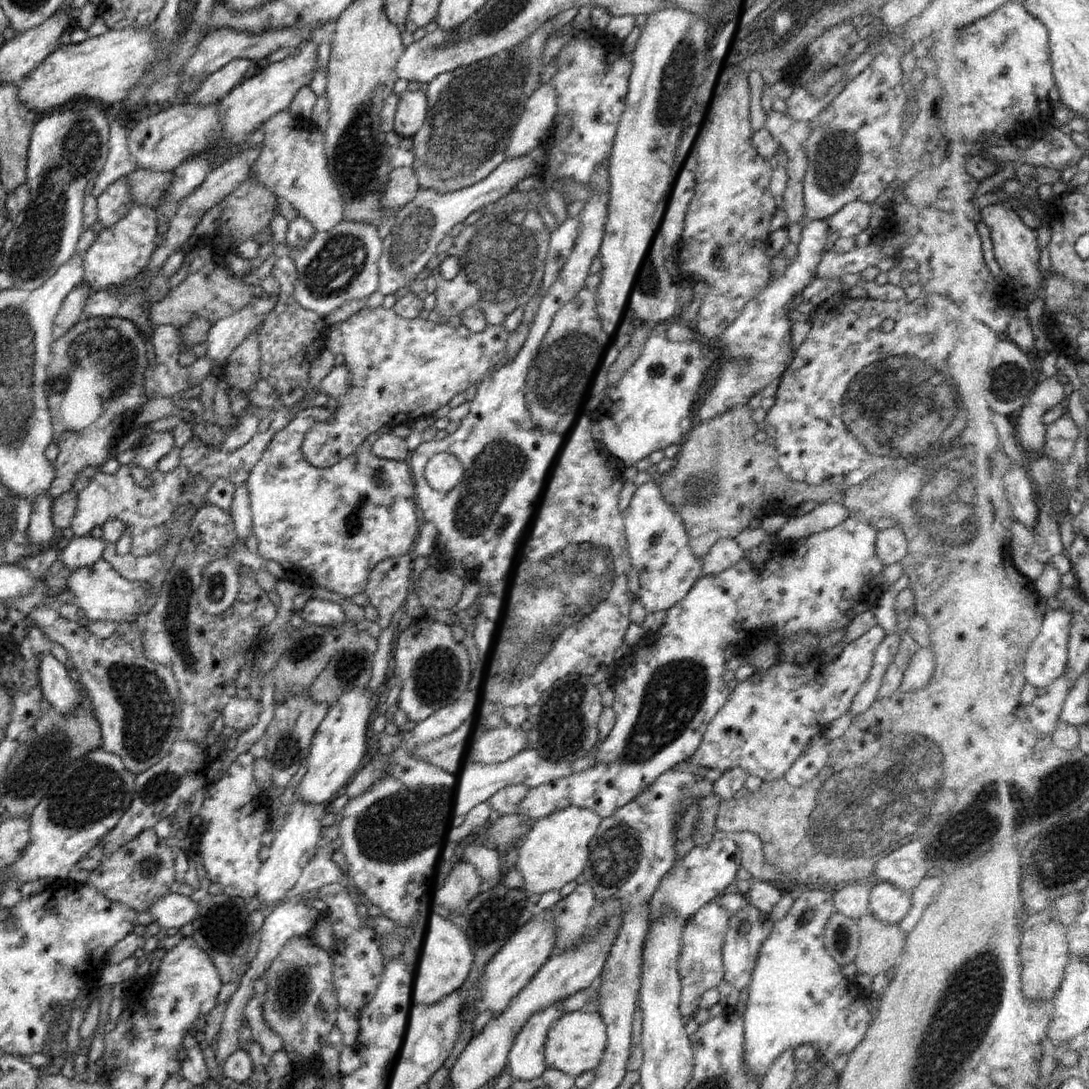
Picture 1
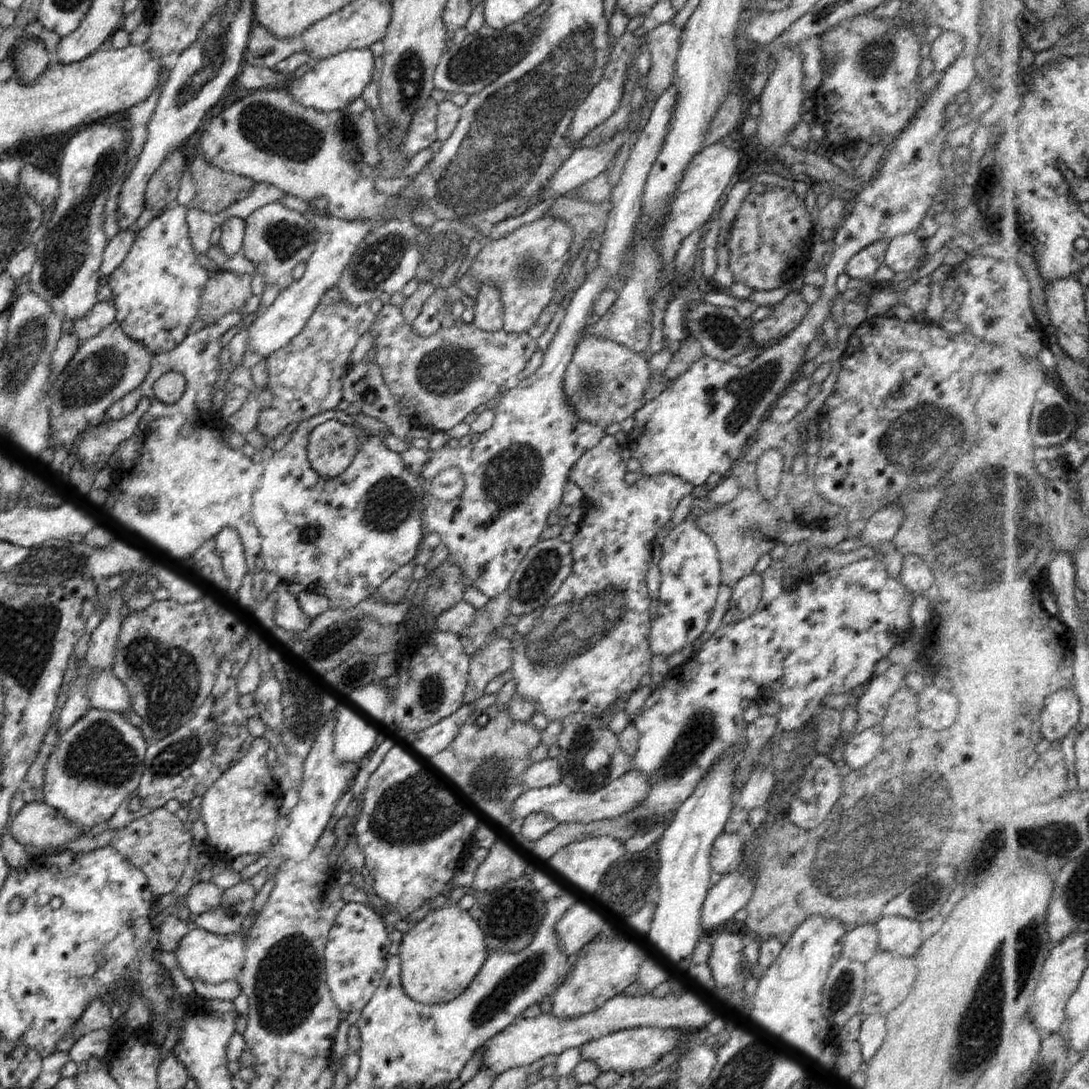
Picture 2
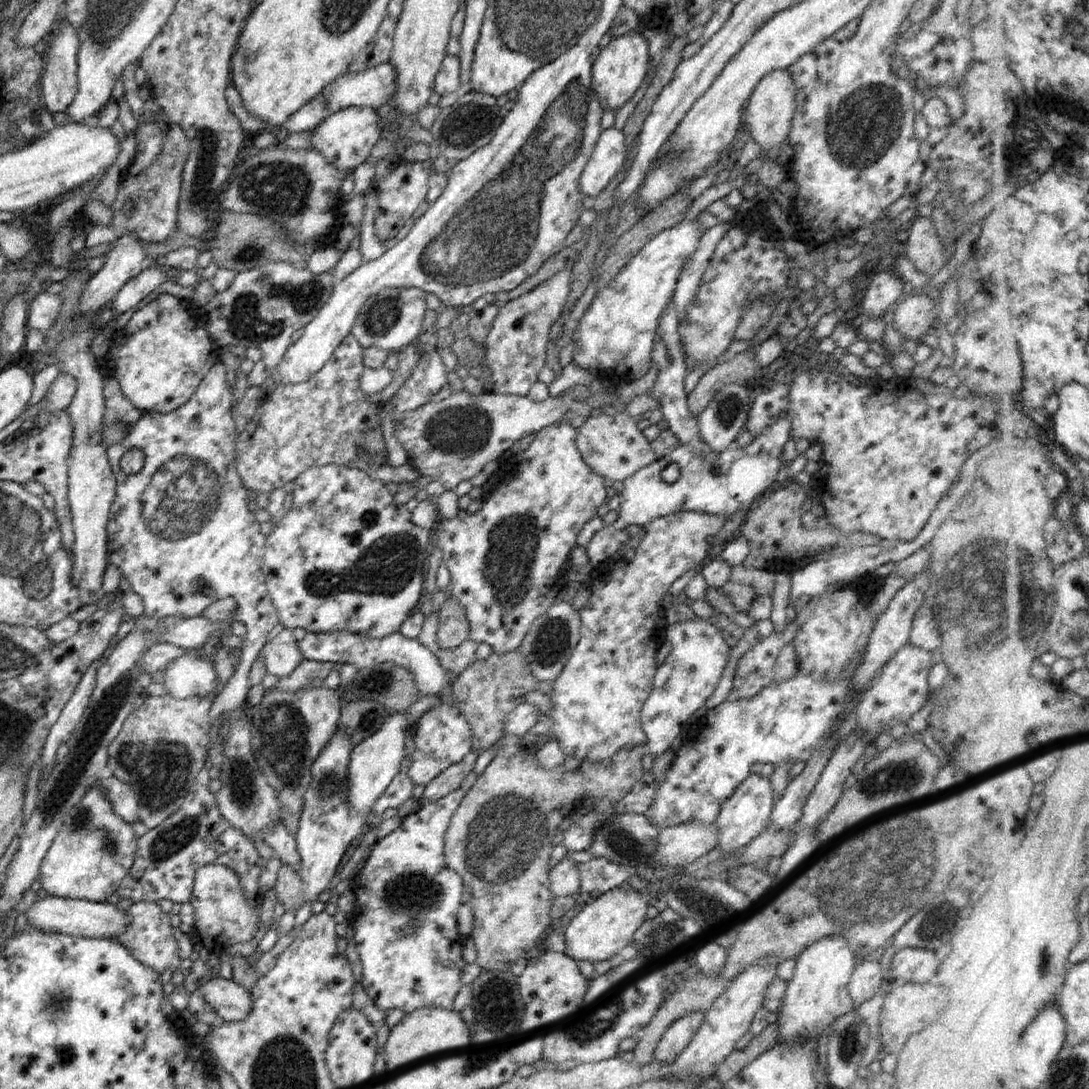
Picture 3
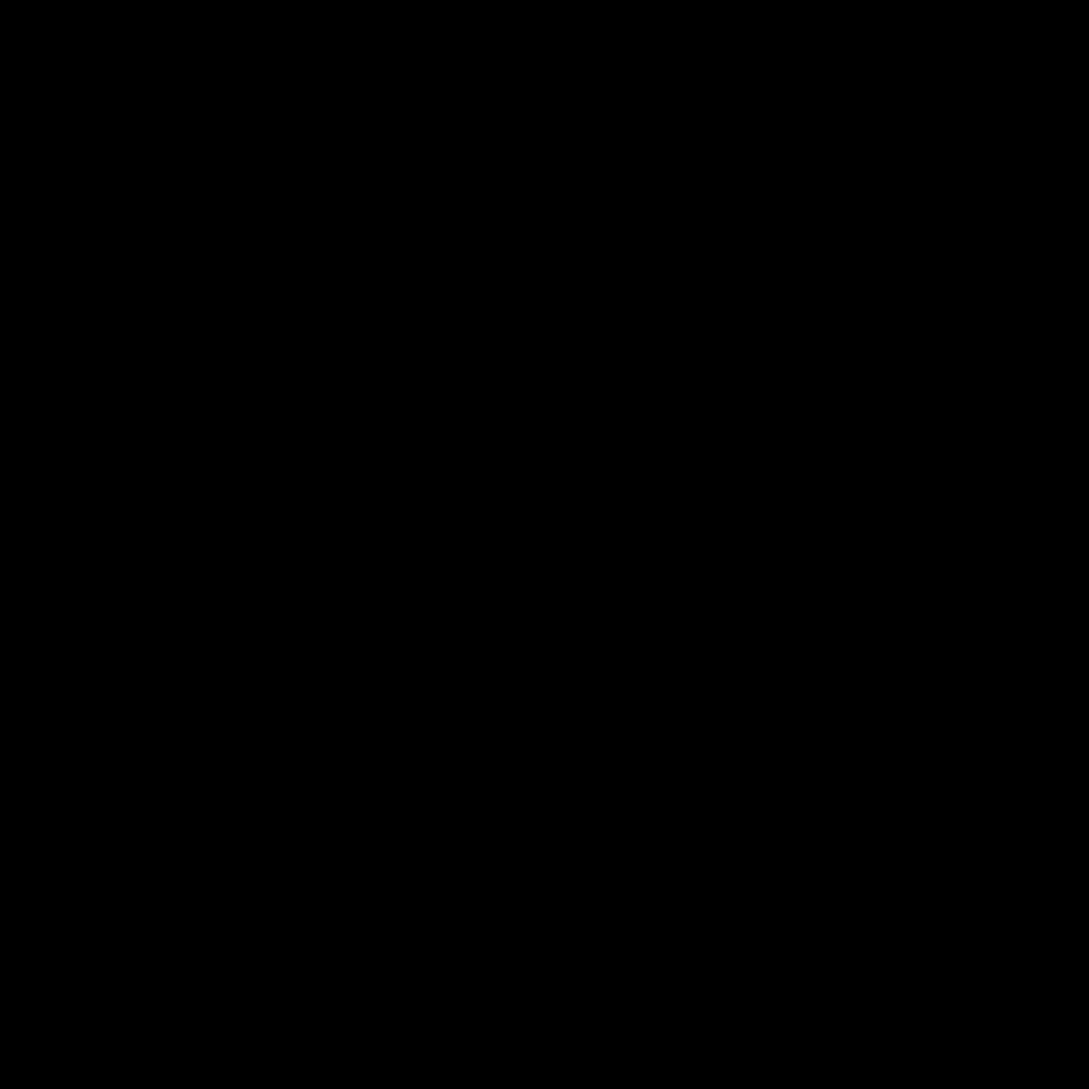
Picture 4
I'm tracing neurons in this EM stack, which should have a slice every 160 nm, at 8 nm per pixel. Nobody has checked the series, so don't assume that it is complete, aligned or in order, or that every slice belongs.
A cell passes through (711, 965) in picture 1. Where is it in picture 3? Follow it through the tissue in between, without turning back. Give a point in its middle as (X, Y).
(682, 1032)

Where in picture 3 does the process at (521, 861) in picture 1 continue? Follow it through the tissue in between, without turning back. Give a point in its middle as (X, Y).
(605, 925)

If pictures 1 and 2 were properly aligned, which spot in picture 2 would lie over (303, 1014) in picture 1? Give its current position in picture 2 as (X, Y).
(303, 1005)

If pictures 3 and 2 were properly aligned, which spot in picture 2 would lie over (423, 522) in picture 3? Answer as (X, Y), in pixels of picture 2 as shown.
(420, 461)

